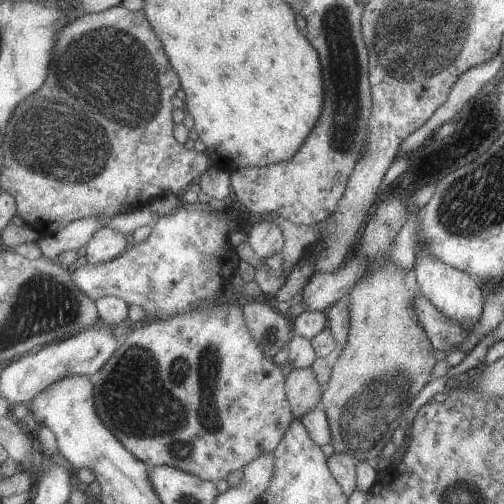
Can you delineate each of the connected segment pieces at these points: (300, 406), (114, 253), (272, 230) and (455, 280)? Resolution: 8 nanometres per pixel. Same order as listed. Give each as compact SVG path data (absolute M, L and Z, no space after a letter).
M311 367L292 369L287 376L286 390L294 417L305 418L315 406L322 405L323 389L324 386L317 382L317 376Z
M104 226L95 233L95 236L86 244L87 262L91 264L103 264L109 260L119 258L121 254L128 250L130 239L123 236L120 230L113 230Z
M269 218L255 223L247 237L252 250L261 258L267 259L285 250L285 232Z
M421 248L417 254L414 273L419 286L419 294L429 298L437 306L437 310L441 310L447 318L451 318L453 322L461 322L465 328L472 328L481 320L486 297L483 296L481 286L477 284L477 278L455 268L455 266L449 266L447 262L443 262L439 258L435 258L425 248Z

